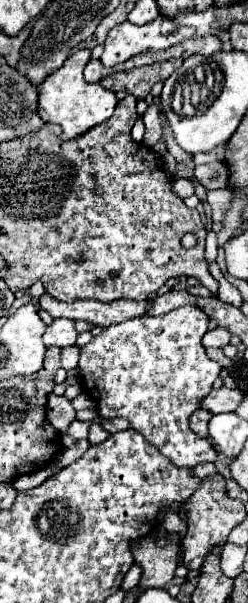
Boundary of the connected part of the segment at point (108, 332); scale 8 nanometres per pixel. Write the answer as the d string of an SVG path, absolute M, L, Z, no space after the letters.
M187 304L161 316L141 316L109 326L103 330L103 334L95 336L81 348L81 388L97 404L101 416L127 418L131 422L131 428L141 432L175 466L193 468L203 462L217 460L217 450L213 448L213 444L205 438L199 438L189 428L189 416L201 406L201 400L211 392L213 382L221 372L221 366L207 358L201 344L201 338L207 332L207 324L209 316L201 308Z

